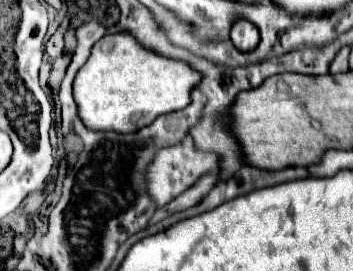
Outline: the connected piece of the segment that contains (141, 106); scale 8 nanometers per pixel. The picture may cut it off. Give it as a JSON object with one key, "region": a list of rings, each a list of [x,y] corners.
{"region":[[[115,33],[101,37],[87,63],[79,69],[73,83],[73,97],[79,105],[79,117],[89,129],[135,133],[153,123],[157,115],[185,109],[191,103],[191,91],[201,81],[201,73],[193,71],[185,61],[163,57],[145,49],[131,33]]]}

